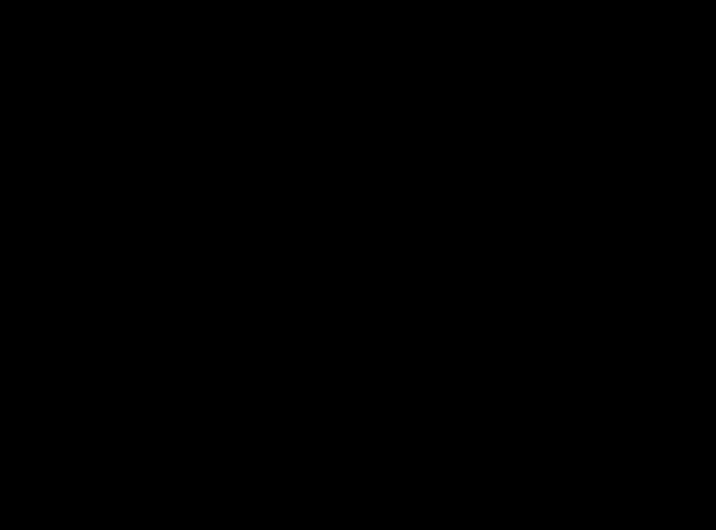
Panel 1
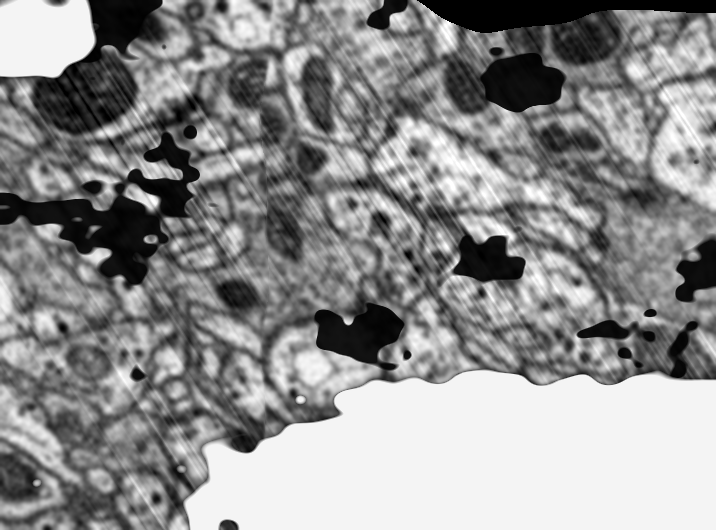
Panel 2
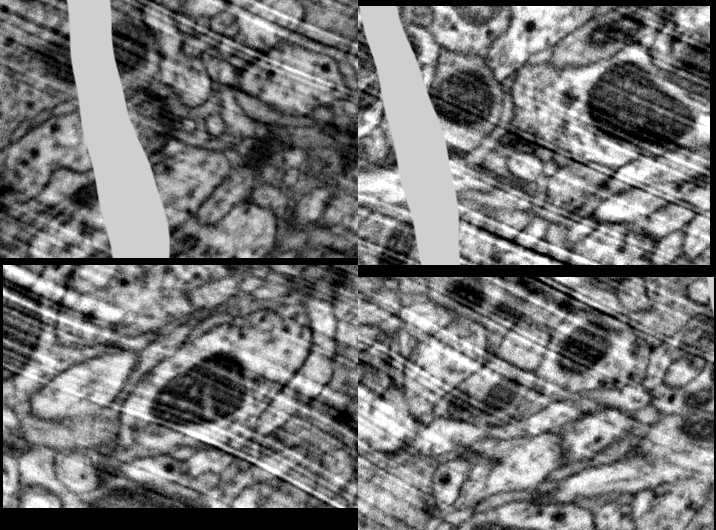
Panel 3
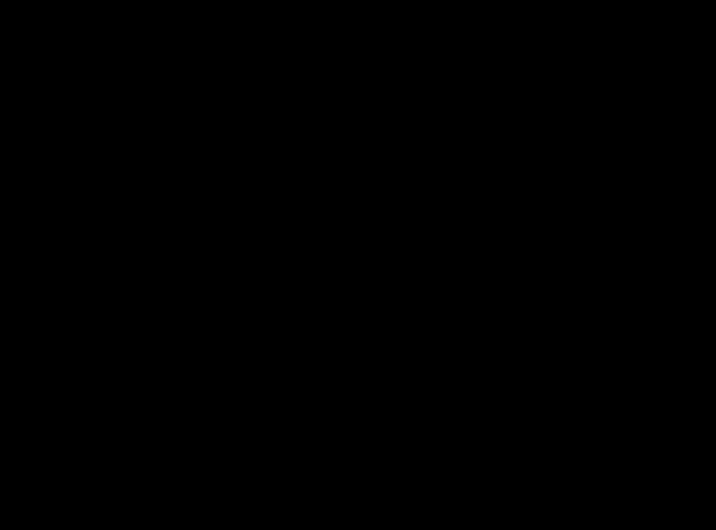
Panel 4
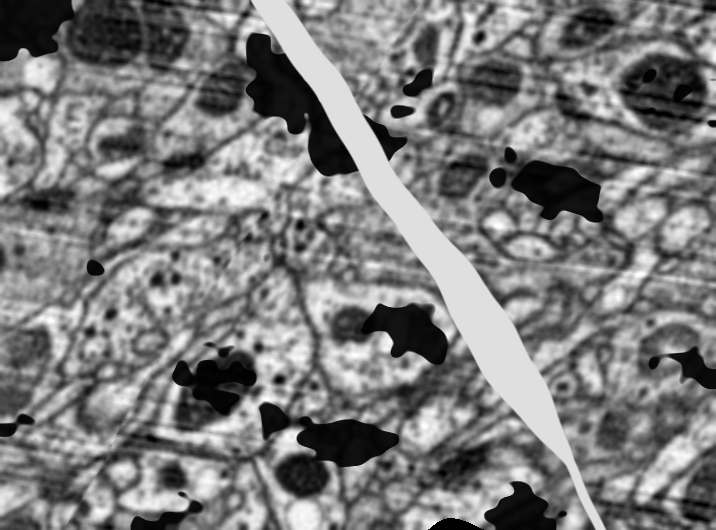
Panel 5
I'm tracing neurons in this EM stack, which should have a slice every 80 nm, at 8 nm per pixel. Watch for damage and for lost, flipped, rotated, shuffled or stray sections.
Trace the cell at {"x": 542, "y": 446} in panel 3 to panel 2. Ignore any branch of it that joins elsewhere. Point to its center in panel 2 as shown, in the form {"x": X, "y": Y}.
{"x": 551, "y": 224}

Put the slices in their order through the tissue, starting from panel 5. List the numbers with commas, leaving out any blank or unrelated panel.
5, 2, 3

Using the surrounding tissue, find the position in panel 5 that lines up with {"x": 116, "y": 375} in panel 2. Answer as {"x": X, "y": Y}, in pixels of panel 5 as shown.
{"x": 634, "y": 367}

